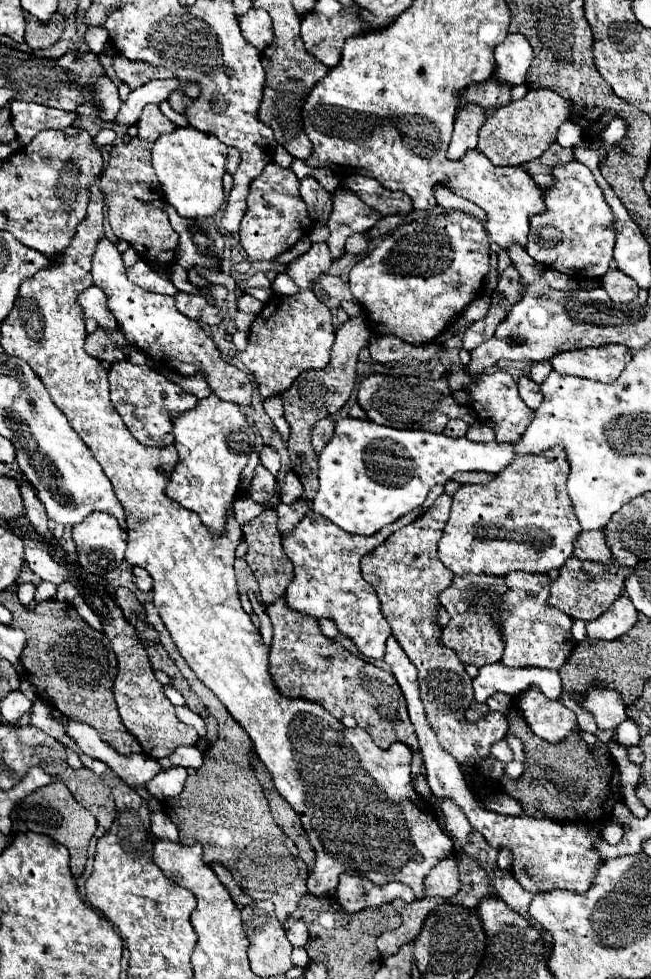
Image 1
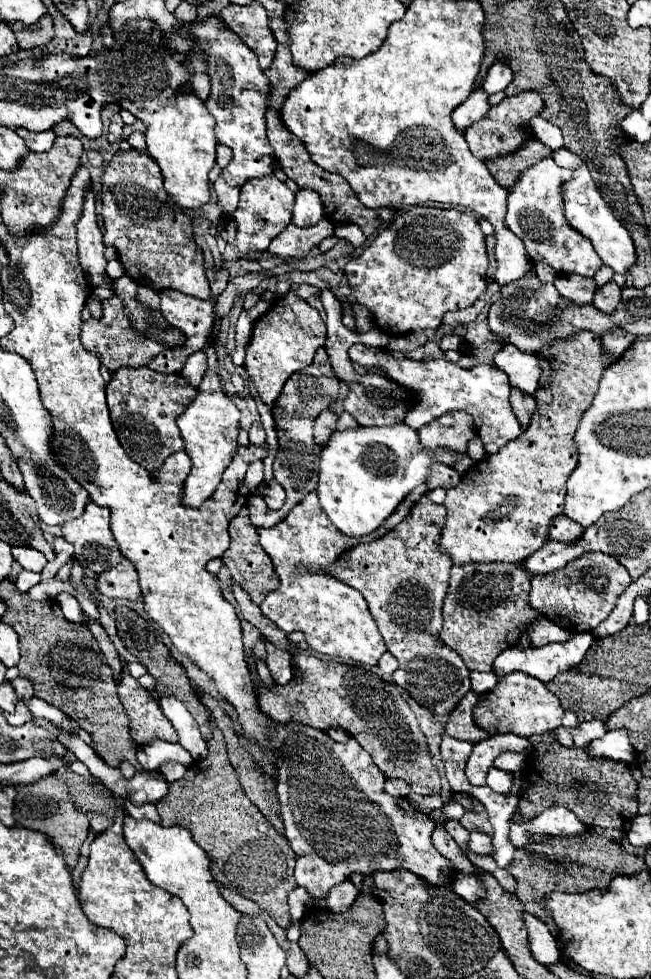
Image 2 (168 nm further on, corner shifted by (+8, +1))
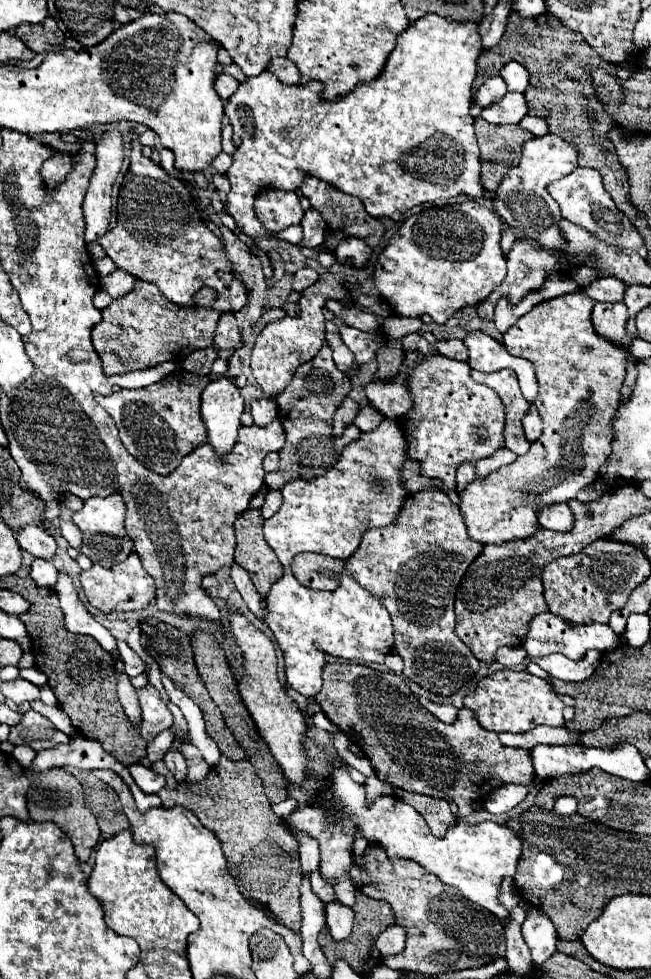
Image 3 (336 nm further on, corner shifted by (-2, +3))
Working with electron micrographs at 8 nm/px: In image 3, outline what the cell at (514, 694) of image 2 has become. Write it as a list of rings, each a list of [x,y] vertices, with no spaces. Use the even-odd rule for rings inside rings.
[[[500,670],[482,678],[464,698],[464,706],[476,714],[482,728],[492,732],[526,732],[536,726],[564,726],[562,700],[552,692],[546,680],[526,670]]]

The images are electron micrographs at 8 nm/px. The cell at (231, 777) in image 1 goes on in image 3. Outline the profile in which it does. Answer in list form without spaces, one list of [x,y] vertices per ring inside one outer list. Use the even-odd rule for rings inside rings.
[[[222,758],[220,764],[212,768],[202,782],[182,782],[174,790],[162,788],[158,796],[164,808],[182,806],[194,812],[194,816],[216,834],[228,860],[228,872],[246,898],[260,902],[286,928],[300,930],[302,912],[298,888],[302,868],[298,858],[298,842],[288,832],[286,822],[272,812],[270,802],[264,796],[262,780],[248,760],[232,762]]]

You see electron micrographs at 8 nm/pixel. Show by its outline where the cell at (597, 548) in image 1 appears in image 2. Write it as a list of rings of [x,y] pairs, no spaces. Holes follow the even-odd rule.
[[[558,516],[550,524],[550,538],[564,542],[564,544],[574,544],[576,540],[582,538],[582,530],[584,528],[580,524],[576,524],[574,520],[570,520],[568,516]]]

